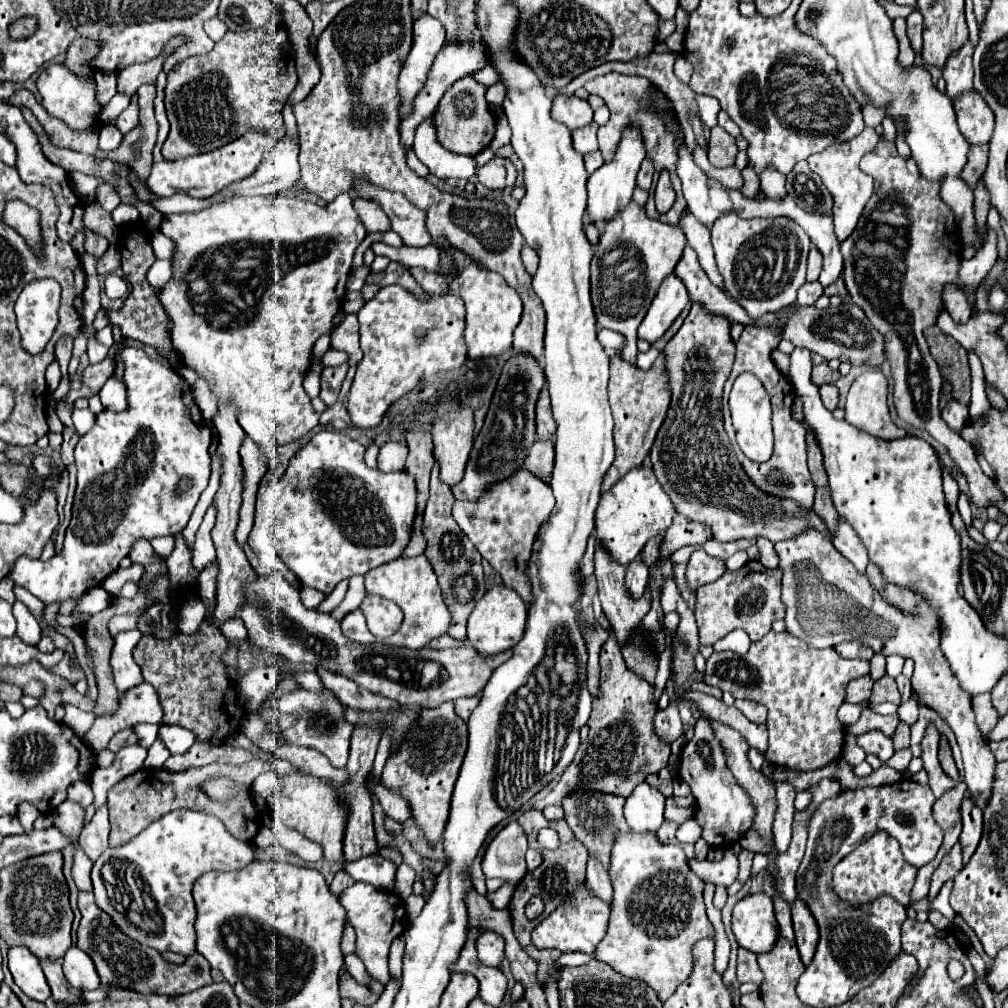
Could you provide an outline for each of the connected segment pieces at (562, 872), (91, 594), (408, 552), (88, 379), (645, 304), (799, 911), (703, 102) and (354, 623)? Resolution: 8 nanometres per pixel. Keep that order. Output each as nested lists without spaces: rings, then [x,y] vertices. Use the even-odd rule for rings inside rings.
[[[535,809],[525,811],[525,813],[519,817],[519,825],[521,825],[521,827],[523,827],[523,831],[527,833],[527,837],[529,837],[529,845],[531,845],[533,849],[539,849],[537,833],[539,833],[539,829],[543,829],[543,827],[551,827],[551,829],[555,829],[555,831],[557,831],[557,835],[559,835],[559,839],[561,839],[561,843],[563,843],[563,845],[561,845],[561,847],[557,847],[555,851],[539,849],[539,851],[543,853],[543,863],[541,863],[535,871],[527,873],[527,875],[519,881],[519,885],[515,887],[513,899],[511,899],[511,903],[509,903],[509,909],[511,909],[509,913],[513,915],[513,929],[515,929],[515,937],[517,937],[517,941],[521,943],[521,947],[527,951],[527,955],[539,963],[539,973],[537,973],[537,977],[541,979],[541,983],[545,983],[545,977],[547,977],[549,969],[553,967],[555,959],[557,959],[561,953],[559,953],[559,950],[556,949],[537,951],[537,947],[533,947],[533,943],[531,943],[531,931],[533,931],[541,920],[545,919],[549,913],[555,909],[555,907],[545,907],[543,915],[540,915],[533,921],[525,919],[525,913],[523,913],[523,911],[525,911],[525,905],[527,905],[527,901],[531,899],[531,895],[539,895],[539,897],[543,897],[543,899],[547,901],[547,905],[553,905],[553,903],[557,903],[557,901],[565,899],[567,891],[573,891],[573,887],[577,887],[579,883],[583,883],[583,881],[585,881],[587,849],[585,849],[585,845],[583,845],[579,839],[575,839],[573,831],[569,829],[569,825],[567,825],[563,819],[559,819],[559,821],[547,821],[547,819],[543,817],[543,813],[541,813],[541,811],[535,811]]]
[[[93,587],[91,591],[85,591],[81,599],[77,601],[73,613],[85,613],[85,615],[95,615],[101,613],[105,607],[109,607],[111,599],[103,587]]]
[[[417,515],[411,541],[409,541],[407,549],[403,551],[403,555],[405,555],[405,557],[417,557],[417,555],[421,555],[421,553],[425,551],[425,547],[427,547],[427,541],[425,541],[425,537],[423,537],[423,517]]]
[[[105,357],[101,363],[97,365],[89,365],[85,371],[83,371],[83,381],[93,389],[93,391],[99,391],[103,387],[103,383],[113,375],[117,363],[111,359],[111,357]]]
[[[635,201],[605,223],[597,255],[591,261],[591,301],[599,327],[613,329],[625,337],[625,345],[619,351],[621,359],[635,363],[637,327],[643,321],[661,281],[673,273],[685,245],[687,239],[679,227],[649,219],[645,209]]]
[[[797,899],[793,905],[793,927],[795,927],[795,939],[797,939],[797,949],[801,955],[803,965],[807,967],[813,959],[813,951],[817,947],[817,925],[813,915],[809,915],[809,909]]]
[[[695,95],[698,115],[702,123],[709,128],[717,125],[717,115],[721,110],[720,104],[714,97],[707,95]]]
[[[357,609],[357,611],[351,611],[351,613],[341,621],[341,629],[343,629],[343,633],[345,633],[351,641],[355,641],[355,643],[373,645],[373,643],[377,641],[375,635],[369,633],[365,619],[361,619],[361,611],[359,611],[359,609]]]

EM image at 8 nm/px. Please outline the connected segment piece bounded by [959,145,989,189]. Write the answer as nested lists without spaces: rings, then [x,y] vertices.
[[[971,145],[969,147],[969,153],[967,153],[967,165],[963,167],[961,171],[961,179],[971,187],[975,189],[977,181],[981,179],[985,167],[987,167],[987,151],[989,147],[987,145]]]

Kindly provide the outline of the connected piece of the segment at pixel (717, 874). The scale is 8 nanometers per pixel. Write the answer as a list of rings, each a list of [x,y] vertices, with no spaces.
[[[727,849],[721,861],[697,861],[697,859],[689,859],[689,867],[707,881],[713,881],[715,885],[725,885],[729,887],[735,879],[737,879],[737,855],[735,851]]]

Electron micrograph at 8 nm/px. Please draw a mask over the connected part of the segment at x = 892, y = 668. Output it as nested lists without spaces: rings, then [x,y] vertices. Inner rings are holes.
[[[889,655],[889,657],[887,657],[887,673],[889,673],[891,677],[901,675],[903,663],[905,663],[905,659],[903,659],[903,657],[899,657],[899,655]]]

